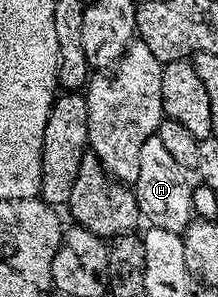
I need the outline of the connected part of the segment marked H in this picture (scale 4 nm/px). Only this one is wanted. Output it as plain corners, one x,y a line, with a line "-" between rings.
156,134
147,138
143,142
143,150
139,154
139,178
135,185
137,193
137,205
142,217
152,227
171,230
178,234
184,233
189,221
194,219
195,213
192,206
192,192
194,185
189,184
186,169
171,158
171,153
163,147
163,142
159,142

